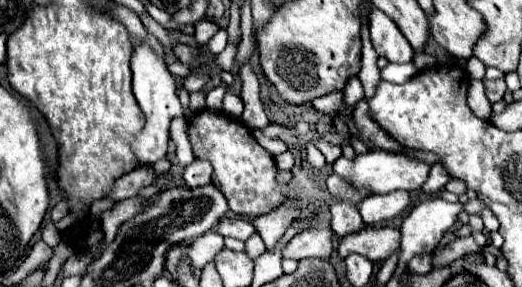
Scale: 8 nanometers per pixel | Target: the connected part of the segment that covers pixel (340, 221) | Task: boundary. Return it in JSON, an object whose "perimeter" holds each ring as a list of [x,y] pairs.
{"perimeter":[[[329,175],[327,177],[327,189],[339,197],[339,201],[335,205],[331,205],[331,227],[333,231],[337,231],[337,237],[343,239],[351,233],[359,233],[365,225],[363,219],[355,207],[355,203],[359,203],[363,197],[359,195],[359,191],[351,191],[351,187],[347,187],[347,183],[343,183],[343,179],[339,179],[339,175]]]}

